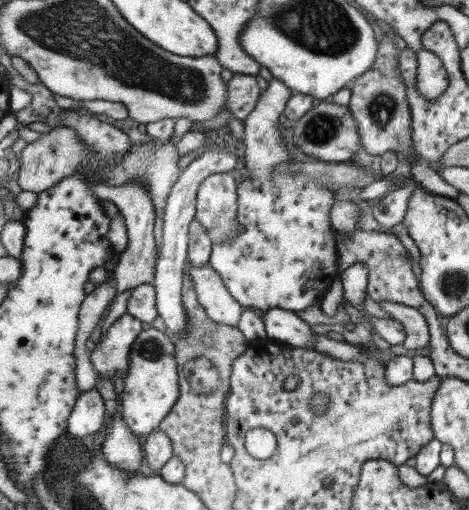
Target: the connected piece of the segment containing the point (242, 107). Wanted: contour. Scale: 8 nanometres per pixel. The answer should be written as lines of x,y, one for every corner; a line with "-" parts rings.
233,74
226,81
227,96
224,109
234,118
244,120
254,108
261,93
256,76
246,74

